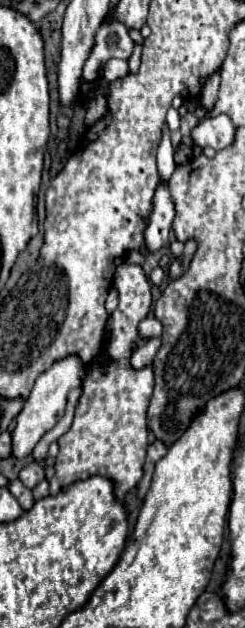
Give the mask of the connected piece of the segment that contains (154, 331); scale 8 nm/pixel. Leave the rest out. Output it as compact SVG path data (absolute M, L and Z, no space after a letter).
M148 315L140 325L138 325L138 333L144 339L152 339L152 337L160 337L162 335L162 325L153 315Z

